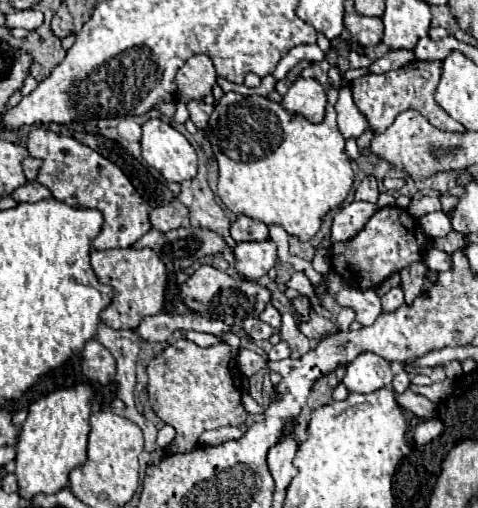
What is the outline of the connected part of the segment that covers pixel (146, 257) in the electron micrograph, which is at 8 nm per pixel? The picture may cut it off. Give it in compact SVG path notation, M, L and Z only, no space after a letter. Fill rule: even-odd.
M116 248L116 250L94 250L90 254L90 266L98 276L100 284L110 284L114 298L108 308L102 310L100 320L104 320L114 330L132 330L140 324L142 318L154 316L164 306L164 288L166 288L166 268L160 258L150 250L134 248Z

